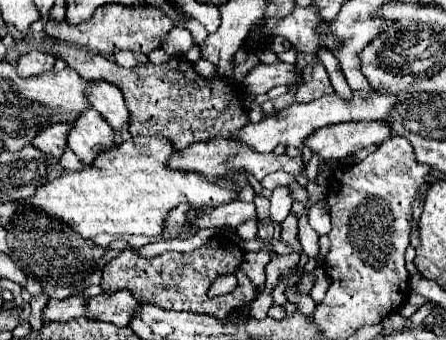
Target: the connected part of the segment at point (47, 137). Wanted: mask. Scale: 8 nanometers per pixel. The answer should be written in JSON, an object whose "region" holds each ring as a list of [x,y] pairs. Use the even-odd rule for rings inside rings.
{"region":[[[69,123],[49,125],[43,131],[39,131],[39,135],[31,141],[31,145],[37,147],[39,151],[45,151],[47,155],[59,157],[63,153],[63,147],[67,145],[67,133],[69,133],[69,129],[71,129]]]}

